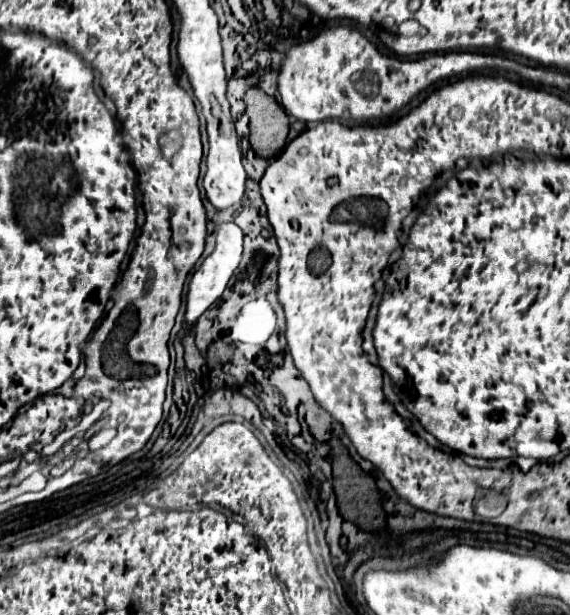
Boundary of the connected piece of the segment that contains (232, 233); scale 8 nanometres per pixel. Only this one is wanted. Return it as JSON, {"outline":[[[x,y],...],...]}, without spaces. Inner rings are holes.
{"outline":[[[223,223],[223,225],[219,225],[215,251],[201,263],[199,271],[195,271],[195,275],[191,277],[191,283],[189,283],[187,315],[185,315],[187,331],[189,331],[189,333],[193,331],[197,319],[199,319],[199,317],[221,297],[221,293],[225,291],[225,287],[227,287],[231,275],[233,275],[235,269],[239,267],[241,255],[243,255],[243,233],[241,233],[241,229],[239,229],[235,223]]]}

